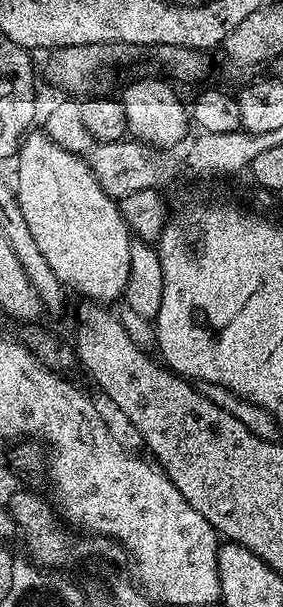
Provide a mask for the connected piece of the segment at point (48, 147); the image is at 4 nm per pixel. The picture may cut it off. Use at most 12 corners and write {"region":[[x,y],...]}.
{"region":[[45,131],[18,149],[24,222],[87,301],[128,286],[132,233],[89,163]]}

